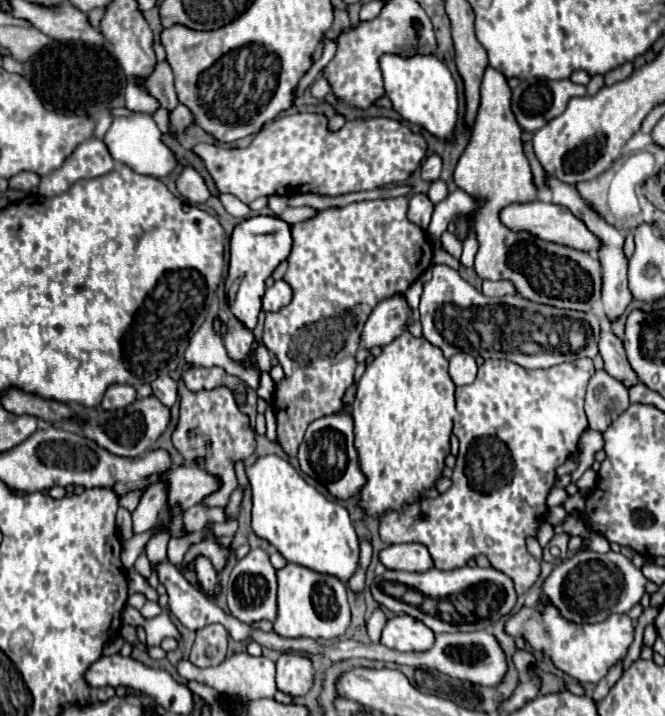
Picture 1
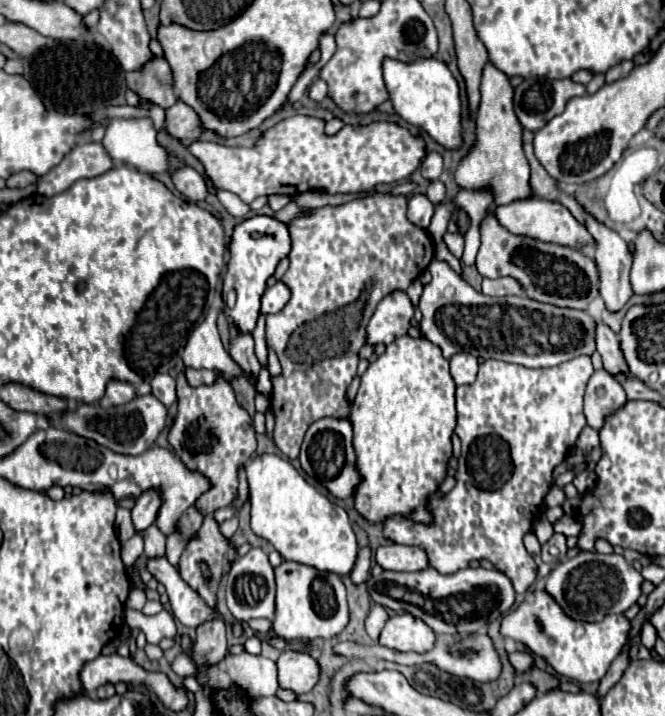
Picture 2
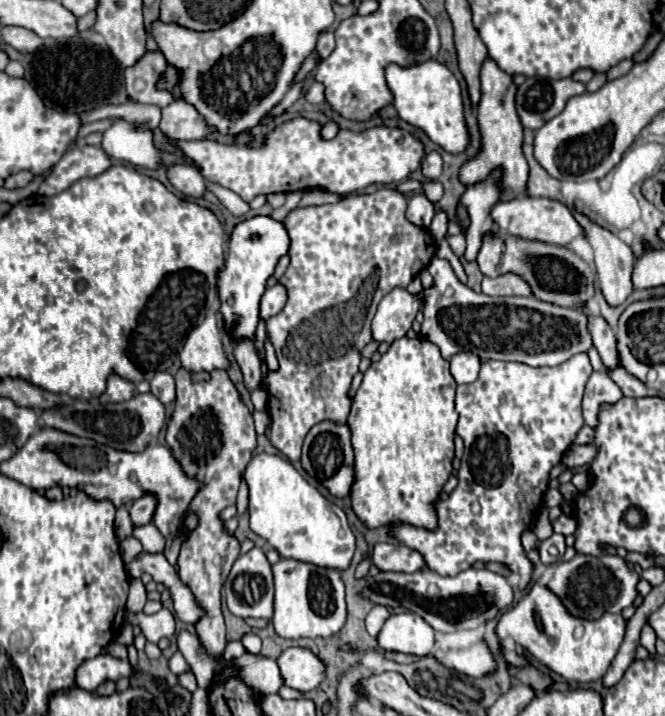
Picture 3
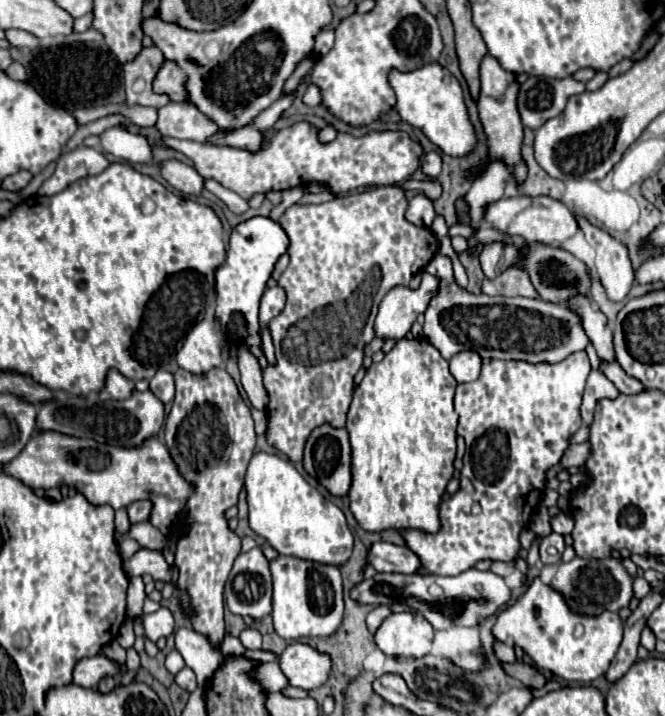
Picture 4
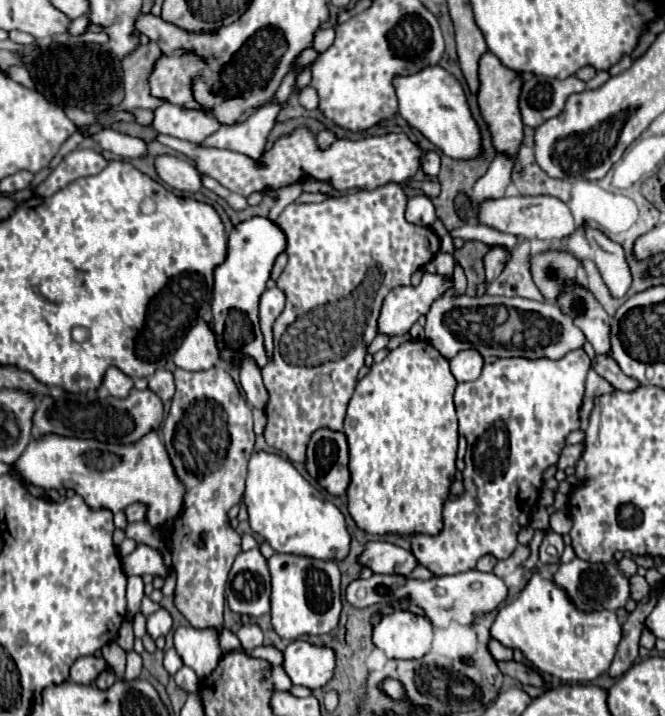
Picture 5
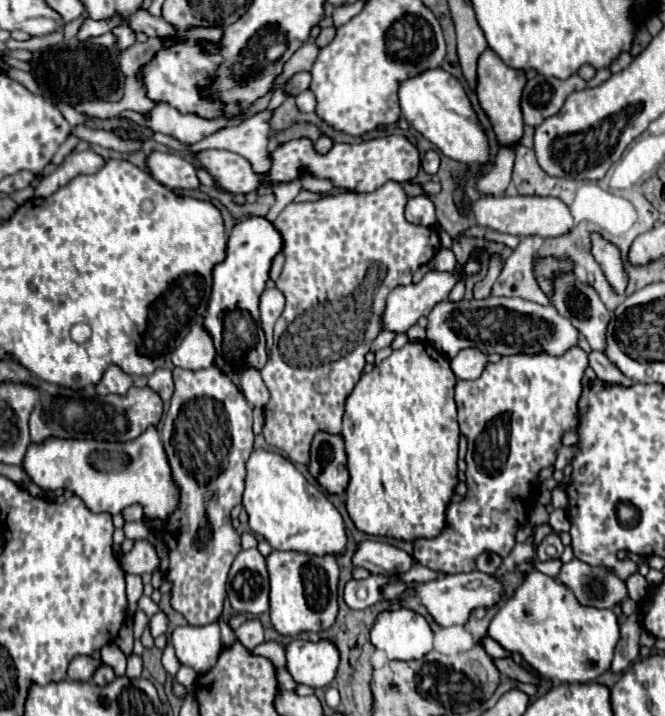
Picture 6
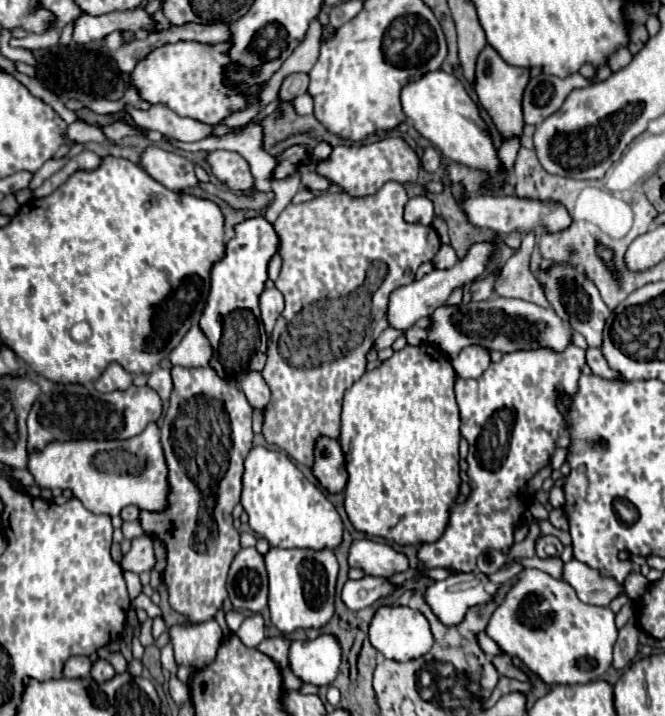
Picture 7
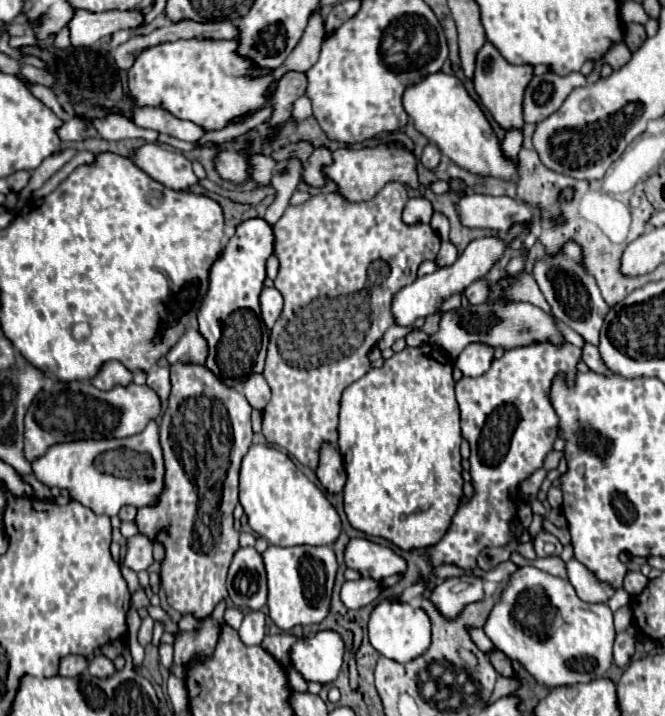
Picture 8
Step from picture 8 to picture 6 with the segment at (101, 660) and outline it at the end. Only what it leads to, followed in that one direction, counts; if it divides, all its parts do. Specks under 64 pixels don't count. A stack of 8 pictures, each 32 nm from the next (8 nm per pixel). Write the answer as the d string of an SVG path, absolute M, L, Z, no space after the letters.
M100 664L98 668L96 668L96 672L94 672L94 676L92 676L92 680L98 684L98 686L104 686L104 684L108 684L108 682L112 682L114 680L114 670L108 666L108 664Z

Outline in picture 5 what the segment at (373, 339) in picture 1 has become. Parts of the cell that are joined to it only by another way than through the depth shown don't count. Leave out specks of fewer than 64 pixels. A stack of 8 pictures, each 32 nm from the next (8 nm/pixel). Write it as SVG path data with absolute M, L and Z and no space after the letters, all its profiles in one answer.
M424 272L422 282L418 286L398 286L394 288L386 300L378 318L378 330L382 334L400 336L410 330L410 326L432 306L432 300L438 300L454 286L450 276Z

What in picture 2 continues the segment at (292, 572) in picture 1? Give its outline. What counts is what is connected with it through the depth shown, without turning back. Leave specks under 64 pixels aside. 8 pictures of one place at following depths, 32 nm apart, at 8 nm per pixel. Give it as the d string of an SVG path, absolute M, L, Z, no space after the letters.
M282 560L282 564L274 568L274 574L276 574L276 614L272 620L272 628L276 636L284 640L302 640L302 638L314 640L314 638L332 638L344 630L344 626L348 624L348 604L346 604L346 588L340 576L336 576L334 572L320 572L318 568L292 560Z

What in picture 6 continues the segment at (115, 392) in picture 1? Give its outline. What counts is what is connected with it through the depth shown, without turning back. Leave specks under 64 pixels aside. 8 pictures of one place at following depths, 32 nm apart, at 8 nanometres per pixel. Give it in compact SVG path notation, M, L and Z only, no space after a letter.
M112 364L102 380L96 384L96 392L98 394L112 394L112 392L118 392L118 394L126 394L128 388L132 386L132 376L128 376L120 366Z

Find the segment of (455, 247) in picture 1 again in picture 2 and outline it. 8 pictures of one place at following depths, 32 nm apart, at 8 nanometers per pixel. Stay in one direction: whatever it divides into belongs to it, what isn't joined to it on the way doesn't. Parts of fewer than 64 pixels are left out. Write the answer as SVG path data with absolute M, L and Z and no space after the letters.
M444 234L444 242L456 258L462 256L462 252L464 252L464 236L462 234Z

